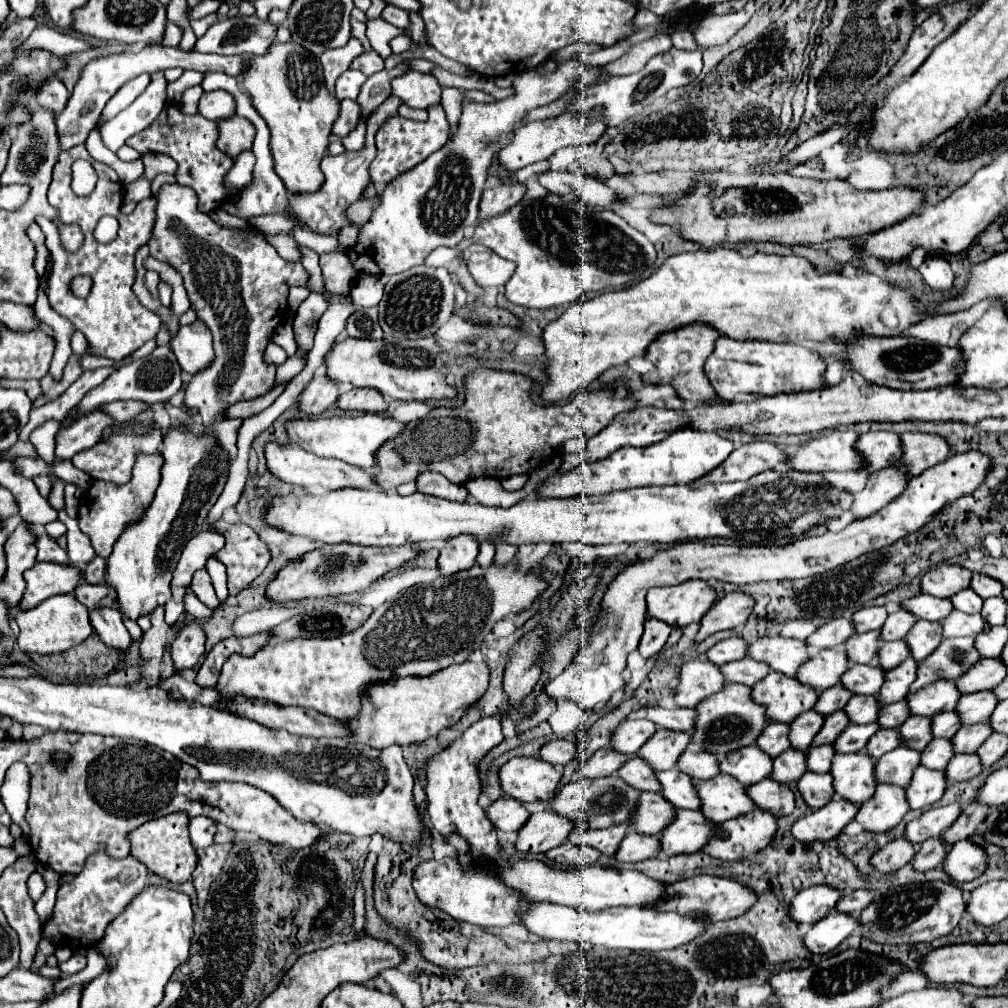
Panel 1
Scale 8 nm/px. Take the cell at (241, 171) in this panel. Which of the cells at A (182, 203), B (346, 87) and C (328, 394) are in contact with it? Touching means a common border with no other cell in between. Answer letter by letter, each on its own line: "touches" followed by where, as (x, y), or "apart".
A: apart
B: apart
C: apart

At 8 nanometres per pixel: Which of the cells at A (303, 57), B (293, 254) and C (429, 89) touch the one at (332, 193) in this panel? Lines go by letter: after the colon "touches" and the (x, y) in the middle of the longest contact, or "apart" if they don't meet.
A: touches (319, 187)
B: touches (280, 233)
C: touches (398, 97)

